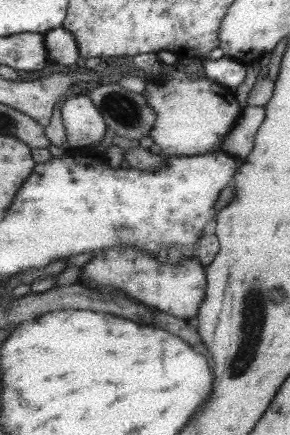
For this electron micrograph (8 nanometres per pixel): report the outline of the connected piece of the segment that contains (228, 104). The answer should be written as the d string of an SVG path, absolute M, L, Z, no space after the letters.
M176 71L144 82L143 96L156 115L148 137L160 147L164 156L197 156L217 152L242 110L234 95L221 84L208 78L190 81L184 73Z

